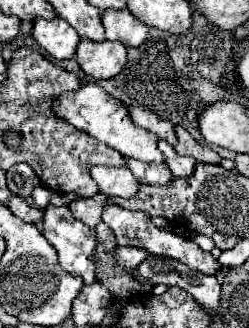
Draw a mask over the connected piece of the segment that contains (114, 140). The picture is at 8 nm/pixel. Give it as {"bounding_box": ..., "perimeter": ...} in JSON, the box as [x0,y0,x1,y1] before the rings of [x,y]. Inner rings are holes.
{"bounding_box":[52,83,164,163],"perimeter":[[[84,83],[78,91],[58,95],[52,101],[52,111],[58,119],[62,119],[62,121],[74,125],[76,129],[96,137],[98,141],[110,145],[112,149],[116,149],[124,157],[134,157],[134,159],[150,161],[150,163],[164,161],[162,153],[156,147],[158,137],[146,129],[136,127],[132,123],[132,119],[128,117],[128,111],[124,111],[124,107],[120,105],[120,101],[114,97],[108,97],[108,93],[104,93],[104,89],[100,89],[96,83]]]}

